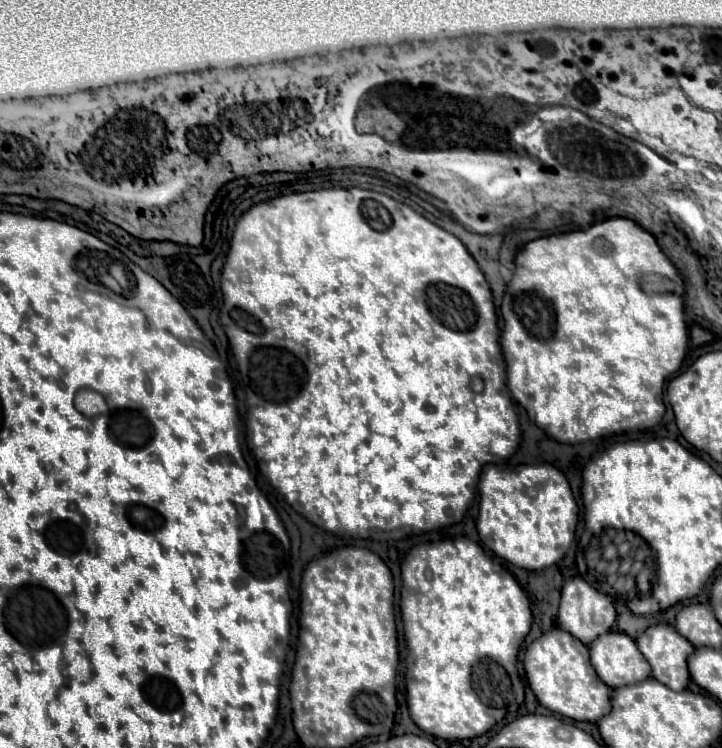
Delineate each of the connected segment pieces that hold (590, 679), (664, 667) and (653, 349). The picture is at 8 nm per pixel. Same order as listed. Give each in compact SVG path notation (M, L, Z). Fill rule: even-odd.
M561 627L551 629L533 641L523 659L527 681L539 703L553 713L569 717L573 721L599 721L603 715L611 711L609 687L597 677L593 665L589 663L589 649L571 633Z
M659 623L649 627L637 637L637 647L649 661L653 677L659 683L671 687L673 691L683 691L687 687L687 657L695 651L695 647L671 625Z
M609 217L605 221L591 223L587 229L577 229L577 231L565 231L549 237L539 237L529 243L525 243L515 259L515 273L513 279L507 283L507 291L503 295L501 303L501 315L503 315L503 333L501 333L501 349L507 365L507 387L511 395L525 407L529 413L531 421L535 421L547 435L557 439L559 443L583 443L589 439L613 435L613 433L623 433L629 429L651 429L655 427L663 415L665 415L665 403L663 403L663 385L665 381L679 371L685 353L687 353L687 323L685 323L685 311L683 311L683 295L681 293L667 293L667 295L649 295L639 289L637 275L641 273L657 273L657 275L673 275L673 281L677 283L679 291L683 287L683 279L679 269L673 265L673 261L663 253L663 249L657 243L657 237L649 231L645 231L637 221L627 219L627 217ZM597 235L611 235L613 251L611 253L595 253L593 241Z

